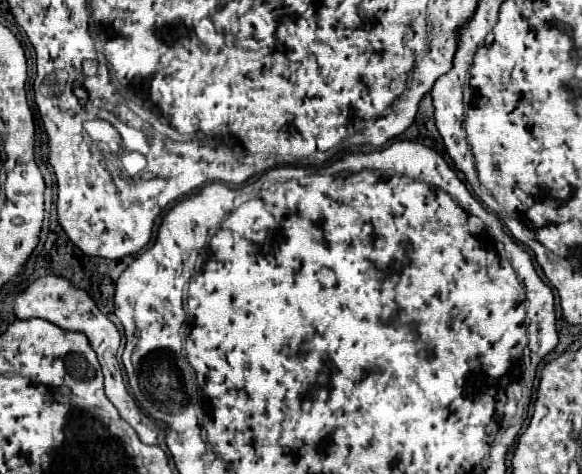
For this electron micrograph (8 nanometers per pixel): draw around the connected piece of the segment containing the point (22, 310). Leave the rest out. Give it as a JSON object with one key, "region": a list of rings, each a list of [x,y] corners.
{"region":[[[56,275],[40,277],[38,281],[34,281],[26,291],[22,291],[16,297],[16,317],[18,319],[34,319],[34,317],[40,317],[40,319],[52,321],[54,325],[60,325],[66,331],[80,331],[80,333],[84,333],[88,337],[92,349],[98,355],[98,361],[100,361],[100,367],[102,367],[102,373],[104,373],[106,397],[110,399],[110,403],[118,409],[120,417],[128,425],[134,427],[134,431],[138,433],[138,437],[144,443],[148,443],[148,445],[156,445],[158,443],[158,433],[162,431],[162,427],[156,421],[152,421],[138,407],[138,403],[128,395],[126,385],[122,381],[122,373],[120,373],[120,367],[118,367],[118,361],[116,361],[116,351],[118,351],[118,345],[120,345],[120,333],[118,333],[116,325],[112,321],[108,321],[100,313],[100,309],[96,307],[96,303],[92,301],[92,297],[86,291],[76,289],[74,285],[70,285],[68,279],[62,279],[62,277],[56,277]]]}

